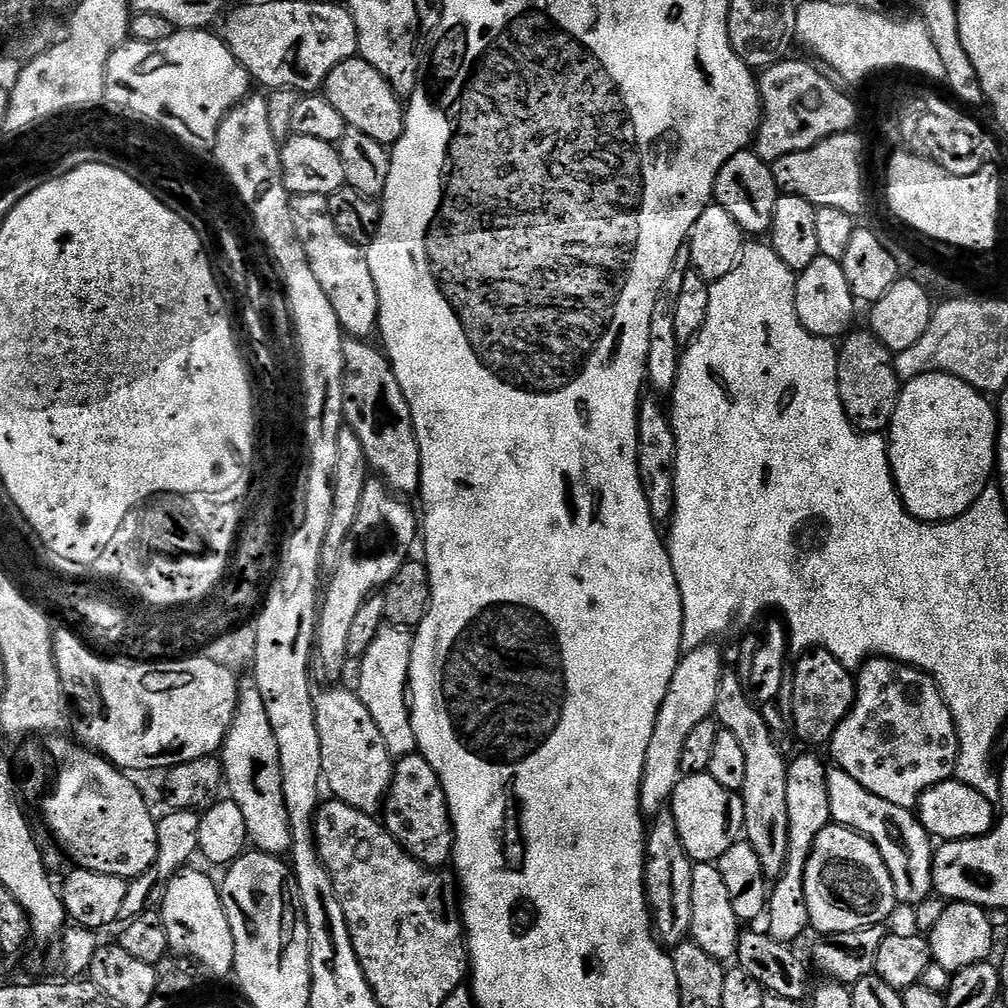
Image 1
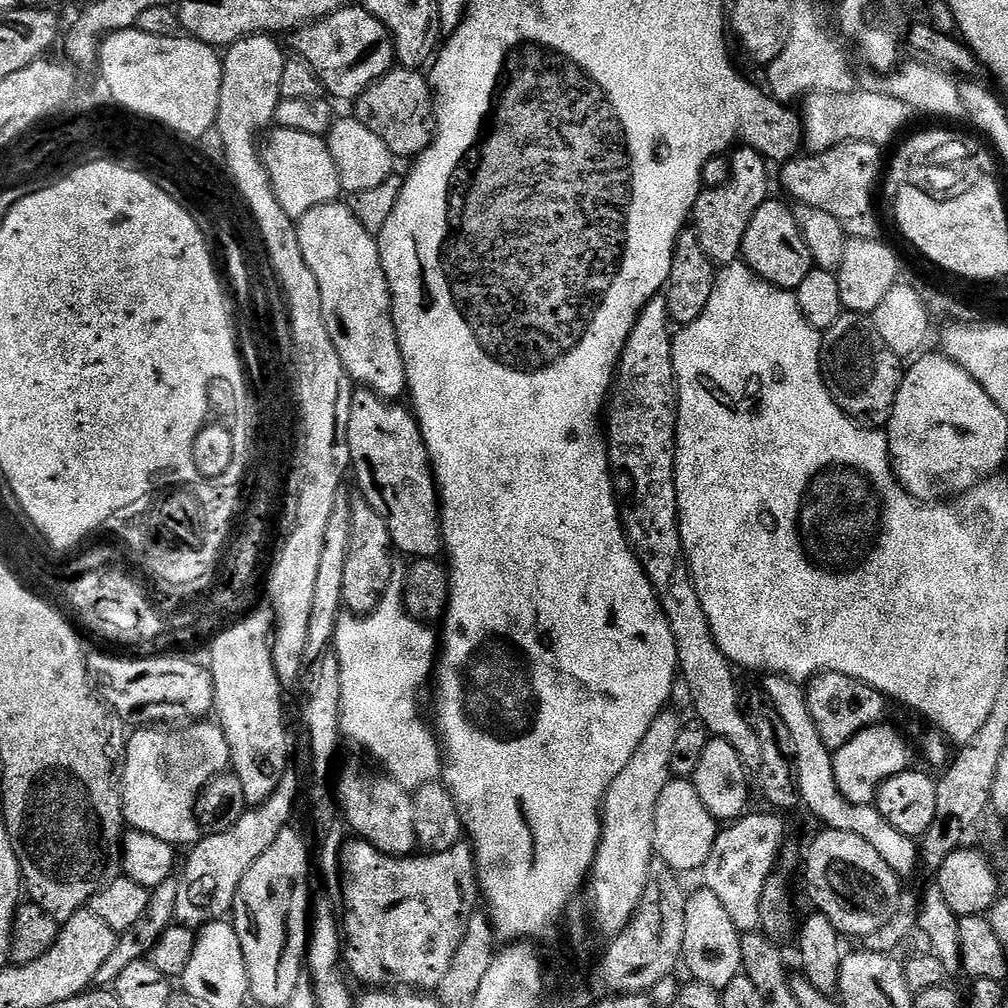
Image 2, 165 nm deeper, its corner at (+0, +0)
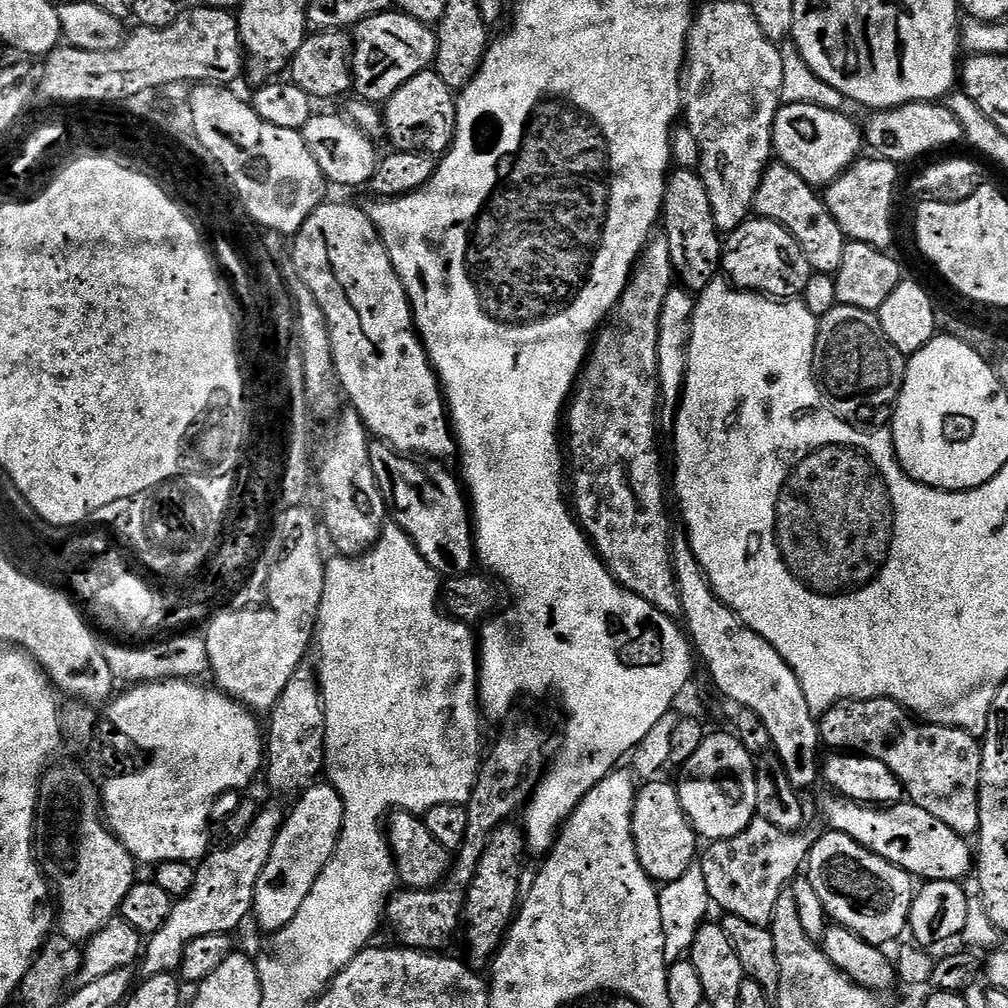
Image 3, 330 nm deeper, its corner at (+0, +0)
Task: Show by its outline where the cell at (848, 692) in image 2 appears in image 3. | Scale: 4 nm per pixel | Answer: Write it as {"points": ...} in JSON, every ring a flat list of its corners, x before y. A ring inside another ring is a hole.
{"points":[[886,698,869,700,843,700,819,717,820,743,825,749,851,752,857,756,878,758,902,782,907,799,917,804,926,814,934,814,938,822,946,822,959,836,972,838,980,831,980,771,982,770,982,744,961,728,945,724,921,722,898,702]]}

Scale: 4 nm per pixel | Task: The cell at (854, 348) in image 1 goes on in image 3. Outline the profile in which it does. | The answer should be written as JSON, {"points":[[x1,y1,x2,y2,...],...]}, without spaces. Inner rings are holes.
{"points":[[837,304,819,317,816,329,816,374,826,397,827,407,850,426,865,430,883,429,891,421,907,369,905,353,900,352,898,346,890,342,890,338,886,338,886,330,882,330,882,322,877,313,858,310,858,306]]}

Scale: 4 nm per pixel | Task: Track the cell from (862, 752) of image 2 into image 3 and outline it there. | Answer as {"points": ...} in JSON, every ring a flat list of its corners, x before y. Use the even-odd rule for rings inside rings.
{"points":[[757,818,742,830,742,834,713,840,707,847,705,852,703,849,699,863,702,874,706,874,709,901,715,907,717,904,721,913,746,918,746,922,754,922,754,926,768,928,781,907,780,895,783,892,785,895,786,889,805,867,810,840,804,834,778,830,778,826,770,826,770,822]]}

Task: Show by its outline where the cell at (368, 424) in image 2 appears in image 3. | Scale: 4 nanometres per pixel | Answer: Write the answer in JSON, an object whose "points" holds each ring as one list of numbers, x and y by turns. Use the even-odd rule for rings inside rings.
{"points":[[383,442,369,443,368,450,370,466,374,466,374,478,391,523,406,533,418,554,422,554,441,577,469,575,473,571,472,563,475,565,478,557,474,521,461,481,457,477,456,481,441,461,428,458,421,462]]}

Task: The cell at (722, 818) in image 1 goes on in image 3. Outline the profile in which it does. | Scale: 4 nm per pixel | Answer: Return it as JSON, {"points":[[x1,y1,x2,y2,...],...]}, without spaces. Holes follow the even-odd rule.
{"points":[[662,778,653,779,636,793,636,805,632,811,632,833,642,862,642,870,653,882,661,885,682,878,686,870,697,859,698,837,692,829,688,815,684,813,680,793,675,783,667,784]]}

